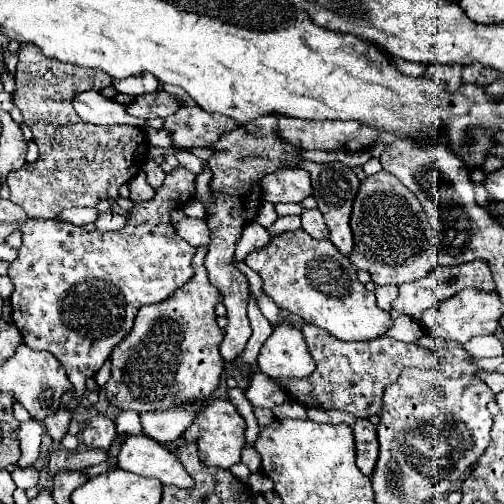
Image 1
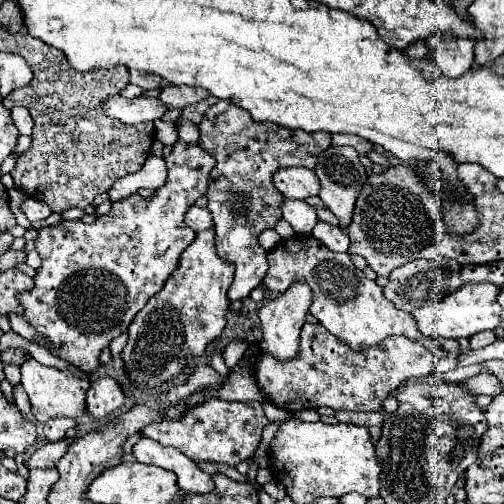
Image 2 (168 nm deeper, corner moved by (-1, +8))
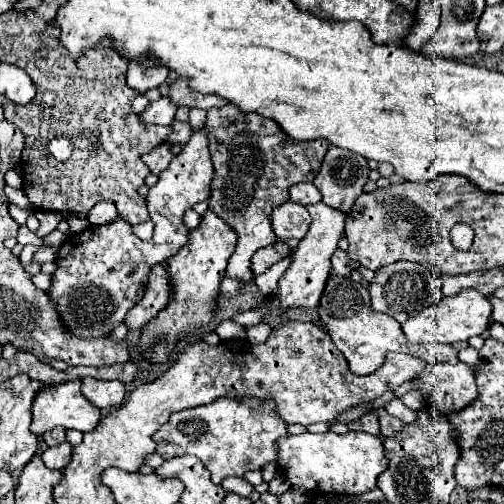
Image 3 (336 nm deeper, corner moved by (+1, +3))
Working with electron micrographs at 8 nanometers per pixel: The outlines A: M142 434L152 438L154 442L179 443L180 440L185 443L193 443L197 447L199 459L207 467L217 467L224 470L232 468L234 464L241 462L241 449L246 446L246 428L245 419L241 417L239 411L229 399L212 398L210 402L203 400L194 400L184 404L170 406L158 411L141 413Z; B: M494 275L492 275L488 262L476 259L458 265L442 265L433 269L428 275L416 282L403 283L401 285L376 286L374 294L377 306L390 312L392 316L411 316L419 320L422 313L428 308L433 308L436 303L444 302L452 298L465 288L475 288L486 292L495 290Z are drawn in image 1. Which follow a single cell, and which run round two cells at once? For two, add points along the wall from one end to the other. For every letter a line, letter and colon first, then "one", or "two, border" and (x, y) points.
A: two, border (208, 402), (180, 436), (181, 439)
B: two, border (398, 285), (396, 296), (390, 302), (390, 306), (398, 314)

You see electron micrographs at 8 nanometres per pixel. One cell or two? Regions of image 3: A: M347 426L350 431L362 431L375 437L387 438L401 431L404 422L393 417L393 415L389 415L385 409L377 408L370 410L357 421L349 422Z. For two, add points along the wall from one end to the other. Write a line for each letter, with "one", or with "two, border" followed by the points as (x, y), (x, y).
A: two, border (374, 409), (377, 414), (379, 434), (381, 436)

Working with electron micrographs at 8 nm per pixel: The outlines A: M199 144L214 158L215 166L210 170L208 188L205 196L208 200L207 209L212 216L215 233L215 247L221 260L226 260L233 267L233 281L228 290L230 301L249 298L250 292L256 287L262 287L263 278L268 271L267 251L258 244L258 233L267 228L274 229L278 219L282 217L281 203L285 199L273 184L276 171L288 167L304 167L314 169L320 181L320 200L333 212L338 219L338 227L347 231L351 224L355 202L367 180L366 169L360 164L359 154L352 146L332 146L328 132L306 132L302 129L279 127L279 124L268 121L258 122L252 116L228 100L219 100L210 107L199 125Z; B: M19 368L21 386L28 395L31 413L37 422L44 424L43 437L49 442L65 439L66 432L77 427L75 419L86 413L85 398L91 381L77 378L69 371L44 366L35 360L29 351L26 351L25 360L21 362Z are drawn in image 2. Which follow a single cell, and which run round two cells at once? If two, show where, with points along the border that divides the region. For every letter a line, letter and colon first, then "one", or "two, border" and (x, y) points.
A: two, border (331, 145), (317, 157), (314, 168)
B: two, border (74, 419), (56, 416), (43, 423)

